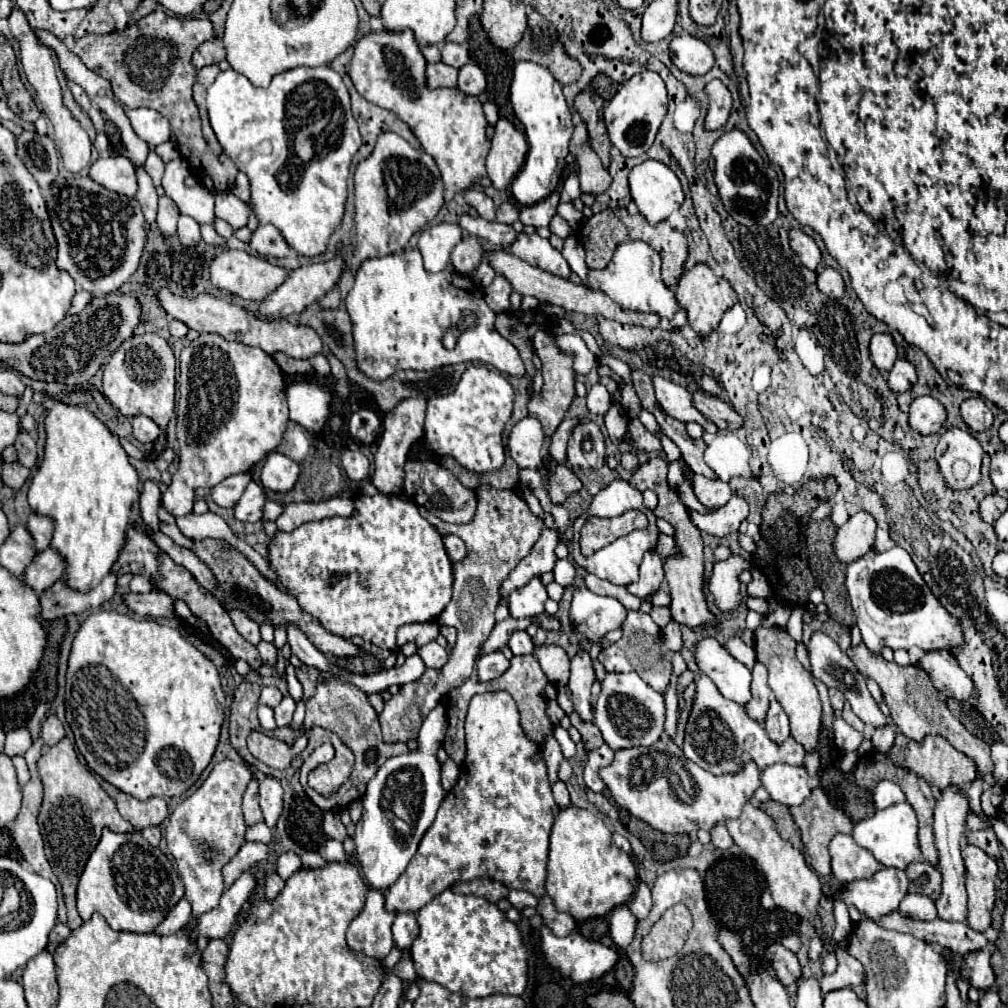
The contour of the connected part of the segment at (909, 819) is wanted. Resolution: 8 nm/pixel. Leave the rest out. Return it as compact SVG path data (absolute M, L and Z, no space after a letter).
M907 801L895 803L883 811L877 811L873 817L867 817L855 823L855 829L851 835L861 847L869 849L885 867L905 869L909 863L923 861L923 855L917 843L917 817L913 807Z

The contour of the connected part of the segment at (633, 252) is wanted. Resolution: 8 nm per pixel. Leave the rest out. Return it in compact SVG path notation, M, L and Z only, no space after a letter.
M633 241L627 245L619 245L615 249L613 259L605 269L589 269L587 281L593 289L601 289L623 309L635 309L645 313L657 313L663 319L671 319L679 309L675 299L675 291L663 283L661 277L661 257L655 249L651 249L643 241Z

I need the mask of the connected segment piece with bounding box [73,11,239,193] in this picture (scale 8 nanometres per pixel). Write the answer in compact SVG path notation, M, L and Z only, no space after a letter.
M153 11L151 15L143 17L141 21L129 25L125 31L111 31L105 35L87 35L87 37L73 41L73 53L79 55L81 61L91 71L95 71L97 75L111 81L113 93L123 105L127 105L131 109L151 107L169 119L171 129L177 137L177 149L179 149L181 157L187 161L191 173L199 179L199 183L205 185L211 193L213 191L229 191L235 185L235 177L239 173L239 169L235 167L235 163L231 161L231 157L225 151L221 155L215 155L211 151L211 147L207 145L207 141L201 133L201 119L199 119L199 111L197 111L197 105L193 101L193 91L191 91L193 83L195 83L195 75L197 75L197 69L191 65L191 55L197 45L201 45L203 41L209 41L213 37L215 37L213 25L209 19L179 19L179 17L169 17L165 11Z

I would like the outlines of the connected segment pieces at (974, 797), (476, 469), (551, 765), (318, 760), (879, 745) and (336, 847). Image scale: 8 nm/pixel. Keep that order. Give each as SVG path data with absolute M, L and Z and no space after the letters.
M975 779L973 783L969 783L969 787L965 789L965 793L969 795L969 799L971 799L971 811L973 813L977 813L977 815L983 815L983 811L981 811L981 805L979 805L979 797L981 797L981 791L983 791L983 787L985 787L985 783L983 783L983 779Z
M481 365L469 367L457 389L449 395L429 399L425 419L425 443L441 457L453 457L473 473L491 473L505 465L503 429L513 411L513 387L499 373Z
M549 737L545 747L543 747L543 759L547 763L547 775L549 775L549 783L555 785L559 779L557 779L557 769L559 769L559 763L563 761L563 753L561 753L561 747L557 743L555 737Z
M331 745L331 747L318 747L316 748L312 754L313 755L313 761L315 761L315 768L319 766L320 764L329 762L332 757L334 756L334 748Z
M887 723L887 727L877 727L875 729L875 735L873 735L871 741L873 741L873 747L876 751L886 753L891 749L893 739L895 739L895 725Z
M327 839L327 843L323 843L323 847L319 849L319 855L325 861L345 861L347 855L343 851L343 843L335 841L335 839Z

